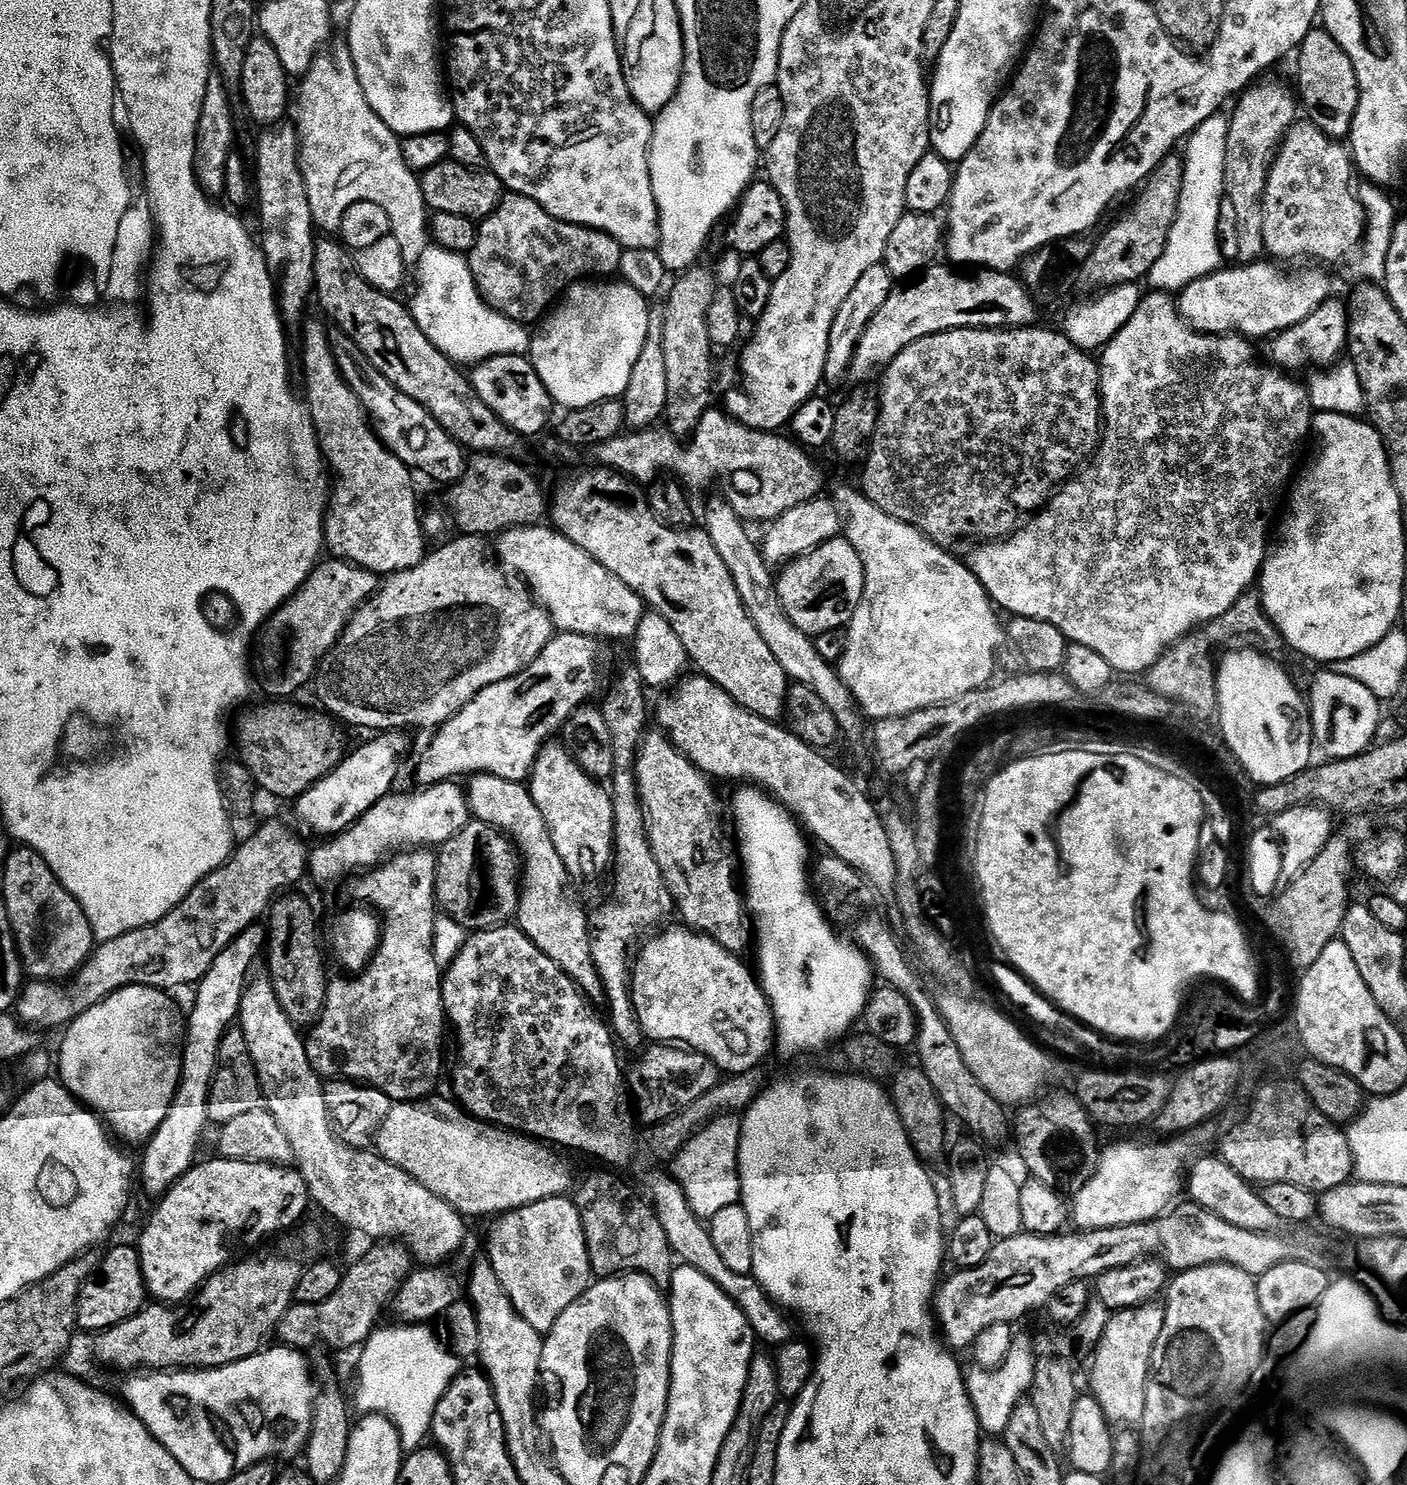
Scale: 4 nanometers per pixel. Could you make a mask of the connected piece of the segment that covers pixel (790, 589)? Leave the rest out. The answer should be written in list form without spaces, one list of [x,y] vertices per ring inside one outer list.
[[[835,538],[812,552],[805,552],[783,571],[774,584],[776,595],[780,598],[784,613],[800,632],[835,632],[851,624],[854,610],[858,610],[862,602],[864,567],[858,550],[850,546],[847,538]]]

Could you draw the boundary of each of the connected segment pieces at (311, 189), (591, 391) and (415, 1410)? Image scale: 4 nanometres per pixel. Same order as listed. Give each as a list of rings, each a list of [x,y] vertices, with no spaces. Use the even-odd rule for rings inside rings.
[[[340,46],[333,56],[321,54],[316,57],[310,70],[299,81],[300,101],[295,101],[296,137],[300,139],[300,169],[306,182],[306,194],[310,202],[310,214],[313,225],[321,233],[339,233],[342,214],[354,206],[354,202],[374,202],[385,206],[392,203],[404,204],[404,263],[415,266],[422,254],[430,246],[430,209],[424,203],[417,173],[411,172],[404,161],[404,150],[401,137],[392,132],[384,122],[374,114],[366,94],[358,82],[356,67],[347,47]]]
[[[600,278],[595,282],[577,282],[571,284],[564,291],[564,295],[560,297],[555,307],[539,321],[538,327],[532,332],[532,351],[530,353],[534,370],[538,374],[538,378],[542,378],[542,386],[546,386],[549,396],[552,397],[559,407],[561,404],[564,410],[589,408],[603,400],[615,400],[623,397],[626,386],[630,386],[630,374],[634,371],[634,362],[638,362],[638,354],[642,354],[642,346],[646,346],[646,334],[648,333],[650,318],[652,317],[648,304],[650,304],[649,297],[644,296],[633,286],[623,283],[616,278]]]
[[[397,1323],[396,1328],[384,1327],[377,1327],[376,1331],[371,1332],[359,1349],[360,1377],[356,1380],[354,1408],[360,1414],[386,1417],[400,1431],[401,1449],[415,1450],[429,1439],[434,1410],[442,1394],[446,1394],[446,1390],[452,1385],[452,1380],[462,1371],[462,1364],[444,1347],[441,1337],[431,1327],[401,1323]]]

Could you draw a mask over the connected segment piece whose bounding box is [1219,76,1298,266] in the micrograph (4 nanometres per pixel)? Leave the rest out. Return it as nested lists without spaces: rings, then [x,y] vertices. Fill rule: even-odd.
[[[1270,76],[1249,85],[1235,104],[1233,112],[1229,115],[1225,156],[1225,196],[1221,202],[1219,237],[1223,259],[1227,263],[1243,266],[1253,263],[1265,253],[1257,212],[1262,204],[1268,169],[1275,152],[1283,143],[1285,133],[1297,119],[1298,104],[1293,91],[1291,94],[1286,85],[1270,79]]]

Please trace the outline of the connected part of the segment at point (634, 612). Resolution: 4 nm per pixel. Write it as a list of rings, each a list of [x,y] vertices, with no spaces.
[[[529,526],[526,528],[510,528],[506,532],[499,533],[495,541],[499,563],[509,573],[517,572],[523,583],[534,593],[540,604],[552,615],[552,623],[560,632],[573,632],[593,638],[605,636],[608,640],[631,641],[639,623],[646,613],[646,605],[640,595],[626,582],[622,582],[617,576],[611,576],[601,564],[594,562],[578,546],[574,546],[563,534],[551,527]]]

